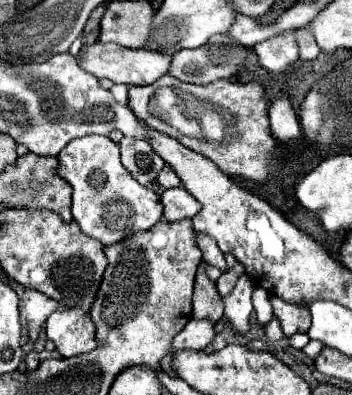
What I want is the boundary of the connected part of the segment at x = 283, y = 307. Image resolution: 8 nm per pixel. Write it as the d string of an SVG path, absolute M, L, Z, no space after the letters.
M272 296L270 302L274 306L274 316L278 316L286 336L292 336L292 334L298 334L298 332L308 332L312 320L307 303L298 306L298 304L290 304L290 302L286 302L278 296Z

